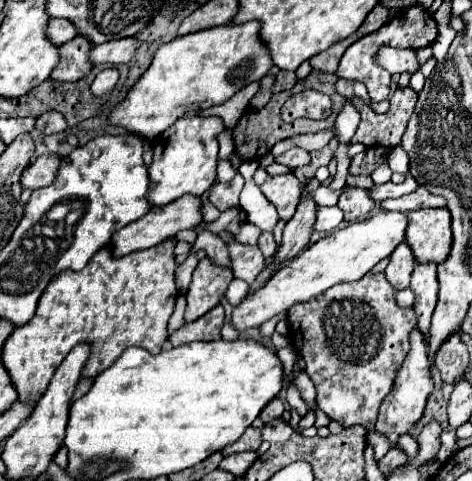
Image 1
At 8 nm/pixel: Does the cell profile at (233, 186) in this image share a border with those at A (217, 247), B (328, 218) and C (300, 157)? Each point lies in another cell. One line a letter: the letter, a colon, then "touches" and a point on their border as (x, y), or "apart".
A: apart
B: apart
C: apart

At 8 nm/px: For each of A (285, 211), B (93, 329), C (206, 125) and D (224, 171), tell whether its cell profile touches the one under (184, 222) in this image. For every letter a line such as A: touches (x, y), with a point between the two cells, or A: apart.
A: apart
B: touches (137, 250)
C: touches (177, 198)
D: apart

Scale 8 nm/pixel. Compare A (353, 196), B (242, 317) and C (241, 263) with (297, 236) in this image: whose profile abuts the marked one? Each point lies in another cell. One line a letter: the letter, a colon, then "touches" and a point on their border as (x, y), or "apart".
A: apart
B: touches (265, 281)
C: touches (260, 274)

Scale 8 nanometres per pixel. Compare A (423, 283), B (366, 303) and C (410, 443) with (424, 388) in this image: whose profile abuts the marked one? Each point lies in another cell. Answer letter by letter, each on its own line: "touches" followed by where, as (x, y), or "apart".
A: touches (421, 331)
B: touches (395, 375)
C: touches (400, 436)

